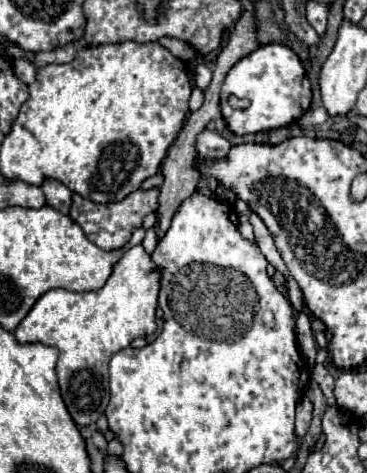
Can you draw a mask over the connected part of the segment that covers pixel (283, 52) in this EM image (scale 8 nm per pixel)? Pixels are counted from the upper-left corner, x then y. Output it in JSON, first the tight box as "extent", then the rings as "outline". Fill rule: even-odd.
{"extent":[222,42,312,134],"outline":[[[272,42],[266,46],[258,46],[252,54],[244,56],[226,76],[222,84],[222,116],[226,126],[236,134],[258,134],[270,132],[288,124],[294,124],[302,118],[302,114],[310,108],[312,102],[312,86],[306,76],[306,68],[302,66],[300,58],[284,44]],[[234,94],[238,98],[248,98],[248,110],[234,110],[228,104],[228,96]]]}

